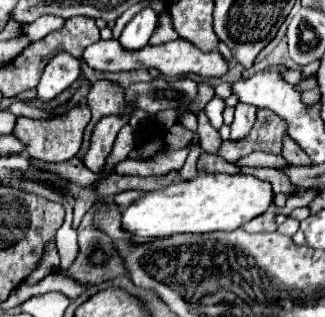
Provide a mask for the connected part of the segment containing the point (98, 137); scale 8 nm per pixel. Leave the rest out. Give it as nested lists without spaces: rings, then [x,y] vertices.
[[[128,108],[124,116],[108,116],[108,118],[98,120],[98,124],[94,126],[92,136],[90,136],[90,148],[82,156],[82,162],[88,170],[100,172],[104,168],[104,162],[112,150],[114,140],[116,140],[116,134],[124,124],[128,124],[130,114],[132,114],[132,110]]]

